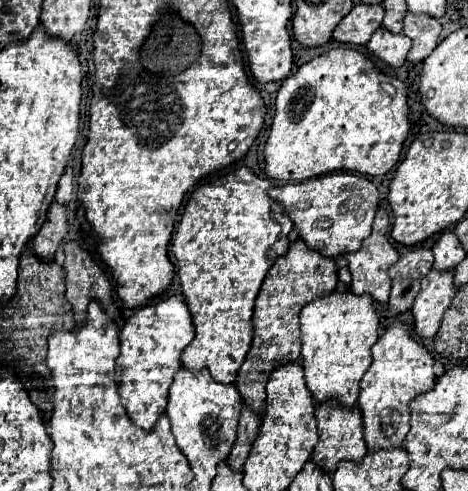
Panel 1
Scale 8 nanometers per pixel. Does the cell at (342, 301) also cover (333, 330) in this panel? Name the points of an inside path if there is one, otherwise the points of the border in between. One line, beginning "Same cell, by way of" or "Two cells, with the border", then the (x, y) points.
Same cell, by way of (336, 322)

